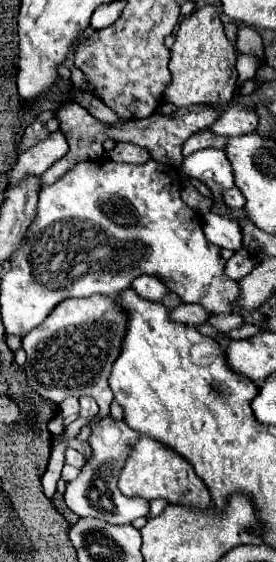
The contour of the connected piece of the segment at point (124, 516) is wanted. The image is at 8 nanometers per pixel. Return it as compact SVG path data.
M108 416L92 426L92 434L88 438L88 444L92 446L92 458L82 468L82 474L76 480L68 482L68 488L64 492L64 500L76 516L100 518L108 524L132 524L132 520L148 516L148 512L150 512L148 500L124 496L116 486L118 472L136 440L138 440L138 432L132 430L124 420L116 422Z

